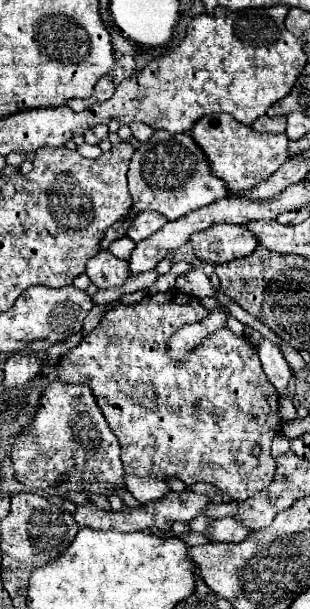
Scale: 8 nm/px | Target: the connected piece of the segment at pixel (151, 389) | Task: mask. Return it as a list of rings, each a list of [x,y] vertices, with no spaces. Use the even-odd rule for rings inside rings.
[[[176,288],[170,292],[158,292],[140,300],[140,304],[114,304],[102,322],[84,336],[84,340],[70,350],[58,364],[58,378],[66,384],[86,384],[94,392],[106,422],[116,434],[122,448],[122,466],[130,476],[152,476],[156,480],[178,478],[186,486],[194,482],[208,482],[218,486],[230,500],[244,502],[256,492],[268,488],[272,482],[276,460],[270,454],[270,442],[280,434],[278,416],[278,392],[272,388],[262,372],[258,350],[246,340],[220,328],[208,336],[188,362],[172,362],[164,356],[166,340],[182,326],[200,322],[208,316],[202,300],[188,296]],[[254,448],[260,448],[260,456],[252,456]]]

